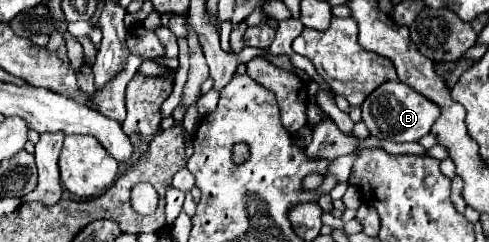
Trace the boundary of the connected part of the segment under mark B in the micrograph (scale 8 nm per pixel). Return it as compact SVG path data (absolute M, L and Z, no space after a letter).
M389 81L377 87L377 91L373 91L369 99L365 99L365 103L361 105L361 111L363 111L363 121L373 137L389 139L397 143L419 141L423 135L429 133L431 125L437 121L441 113L441 109L433 101L425 99L421 93L413 91L401 81Z

